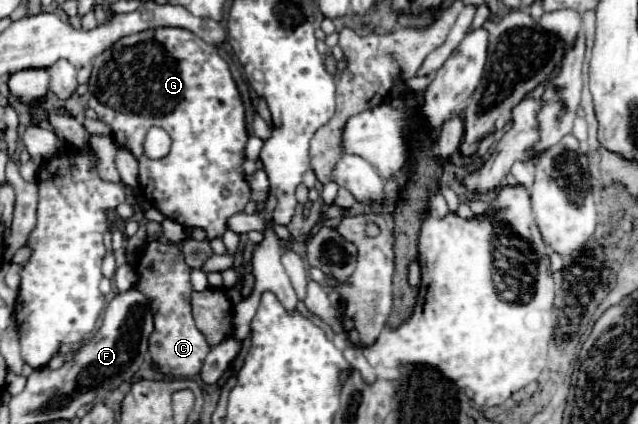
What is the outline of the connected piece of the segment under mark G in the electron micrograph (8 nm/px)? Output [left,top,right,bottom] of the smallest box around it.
[89,27,249,239]

